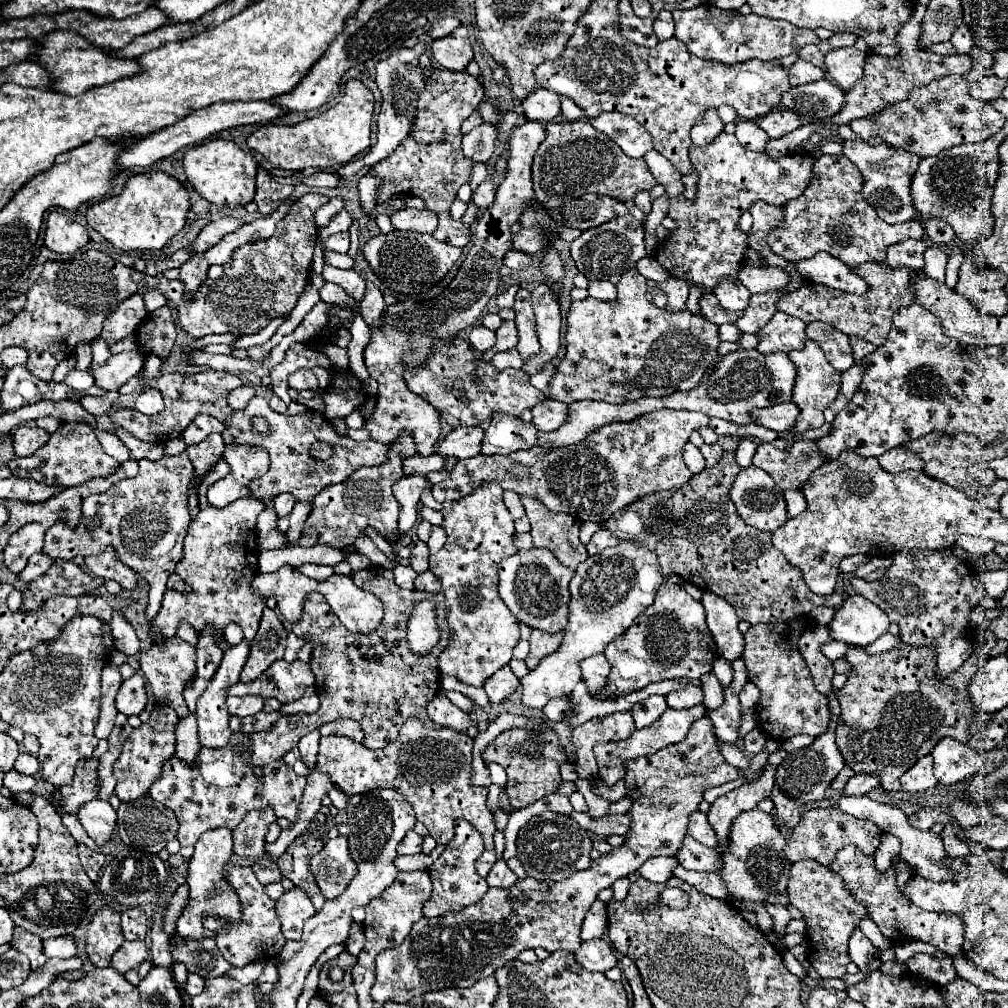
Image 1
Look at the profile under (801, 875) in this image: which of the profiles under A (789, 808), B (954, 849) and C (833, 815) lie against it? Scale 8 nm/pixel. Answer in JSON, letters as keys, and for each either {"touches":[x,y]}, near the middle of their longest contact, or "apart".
{"A":"apart","B":"apart","C":{"touches":[812,859]}}

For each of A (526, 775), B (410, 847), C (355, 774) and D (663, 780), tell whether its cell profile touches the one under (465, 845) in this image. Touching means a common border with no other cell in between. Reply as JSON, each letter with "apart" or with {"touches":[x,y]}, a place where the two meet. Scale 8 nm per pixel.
{"A":"apart","B":"apart","C":{"touches":[480,835]},"D":{"touches":[460,910]}}

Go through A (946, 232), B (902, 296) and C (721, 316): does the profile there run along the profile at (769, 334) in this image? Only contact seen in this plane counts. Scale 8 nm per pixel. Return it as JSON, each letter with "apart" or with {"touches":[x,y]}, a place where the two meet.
{"A":"apart","B":{"touches":[792,315]},"C":"apart"}

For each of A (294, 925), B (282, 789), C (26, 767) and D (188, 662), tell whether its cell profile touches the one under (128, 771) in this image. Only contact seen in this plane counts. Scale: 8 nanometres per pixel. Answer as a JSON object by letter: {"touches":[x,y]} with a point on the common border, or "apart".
{"A":"apart","B":{"touches":[159,775]},"C":"apart","D":{"touches":[170,705]}}

